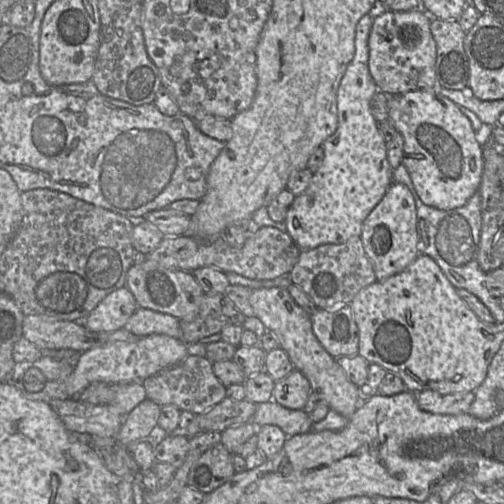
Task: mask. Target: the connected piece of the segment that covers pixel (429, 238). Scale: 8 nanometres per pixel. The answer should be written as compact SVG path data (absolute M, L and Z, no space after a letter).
M400 164L397 168L393 169L393 180L400 184L405 185L412 193L415 199L416 211L417 211L417 231L419 240L417 244L418 250L430 258L432 258L442 270L443 274L450 281L450 283L456 289L465 289L472 293L470 287L479 285L481 290L488 289L486 286L486 274L480 267L478 262L479 256L479 242L480 233L482 226L482 215L481 215L481 196L478 190L464 206L455 208L452 210L439 210L430 206L425 205L418 197L411 177L403 164Z

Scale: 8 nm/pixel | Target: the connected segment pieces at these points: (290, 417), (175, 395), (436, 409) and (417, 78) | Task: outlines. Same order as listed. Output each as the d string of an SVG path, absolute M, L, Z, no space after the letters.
M273 400L257 404L251 422L256 426L278 426L288 437L309 432L314 423L303 409L289 409Z
M191 356L141 381L148 399L157 405L174 405L181 411L196 415L211 409L227 397L227 387L213 371L213 363L206 356Z
M423 390L416 394L419 407L433 414L458 415L468 413L475 393L458 392L441 394L434 390Z
M422 8L409 11L387 10L374 18L368 38L368 66L378 90L385 94L403 94L413 90L430 90L438 83L435 72L437 50L430 30L431 19L438 18L432 17Z

